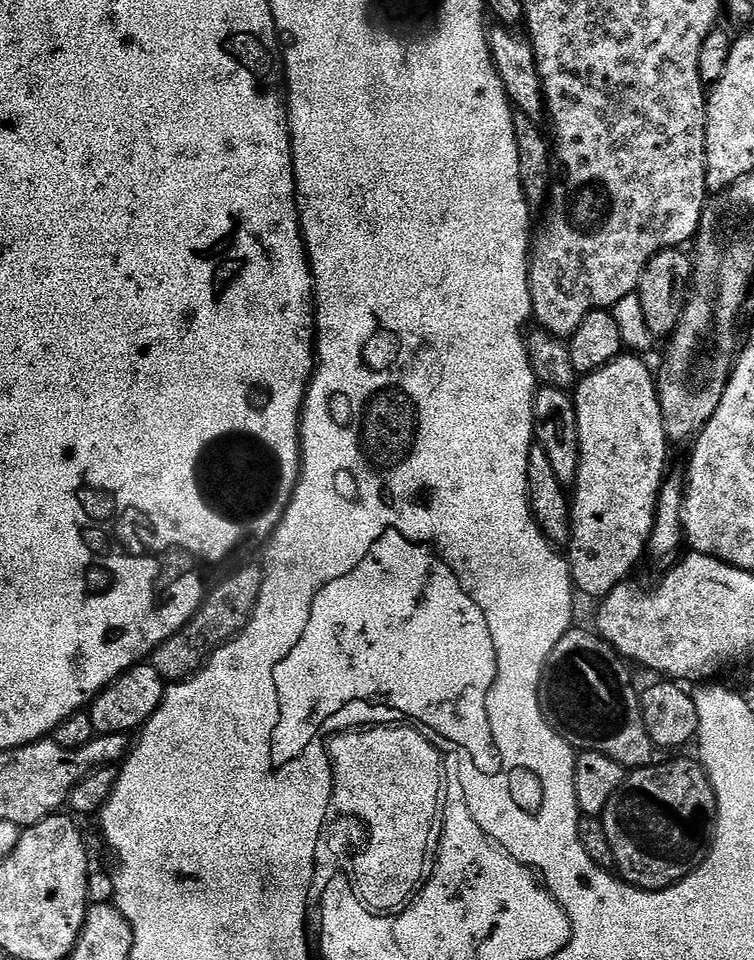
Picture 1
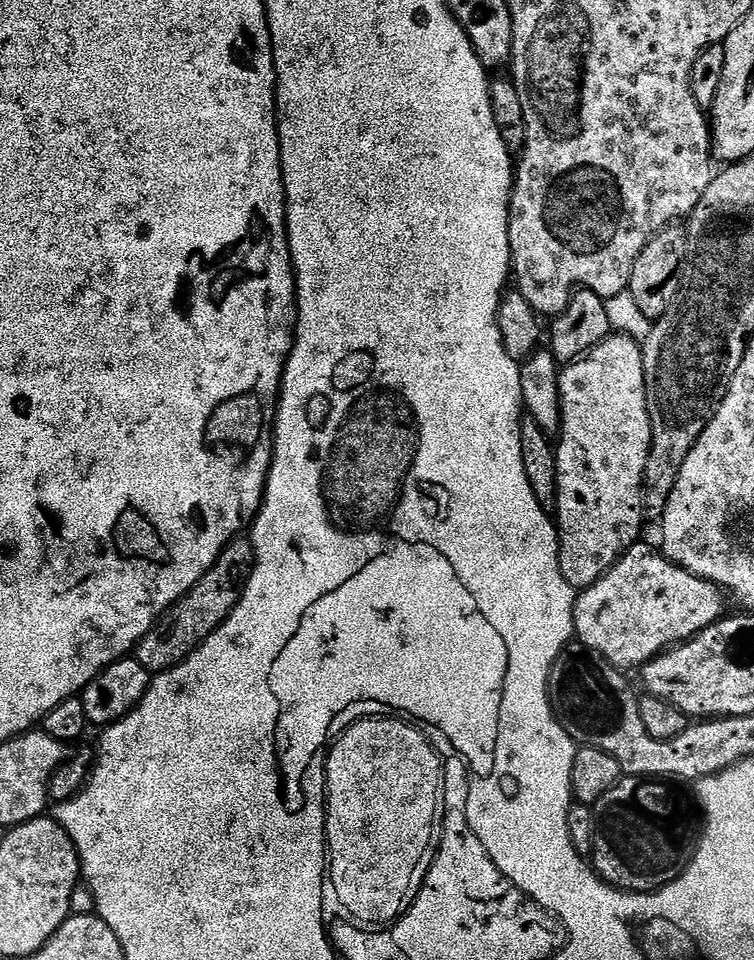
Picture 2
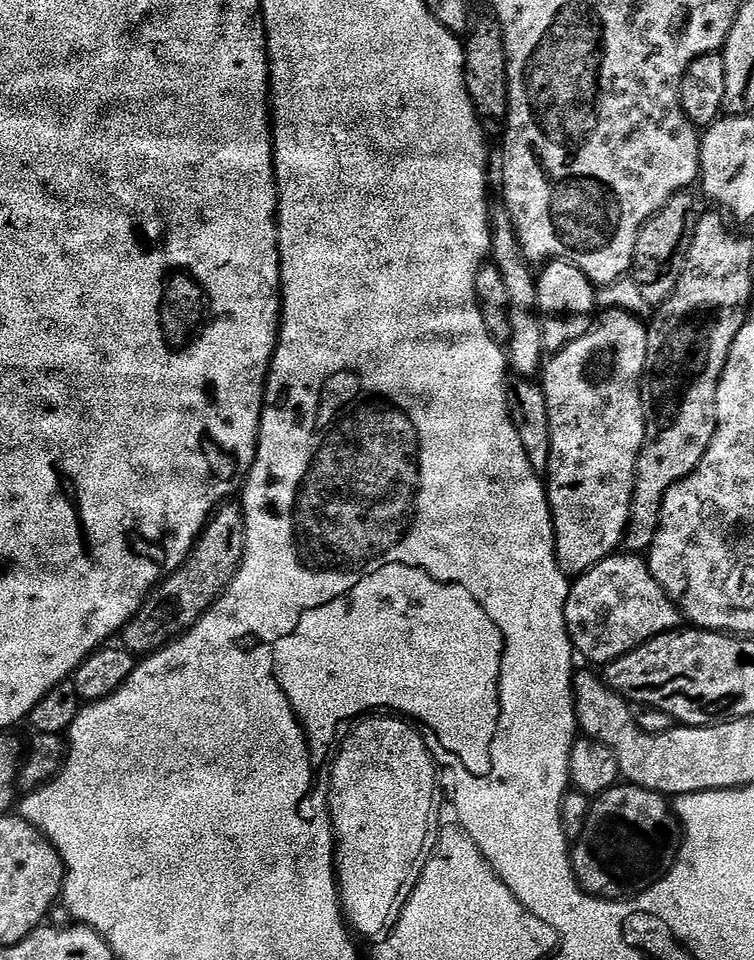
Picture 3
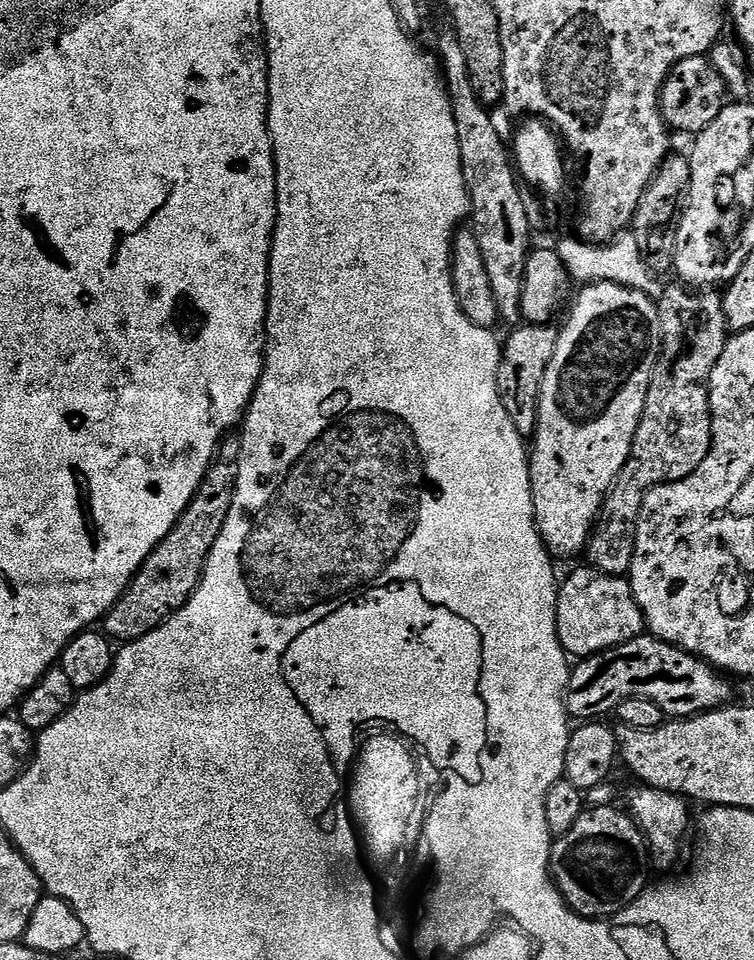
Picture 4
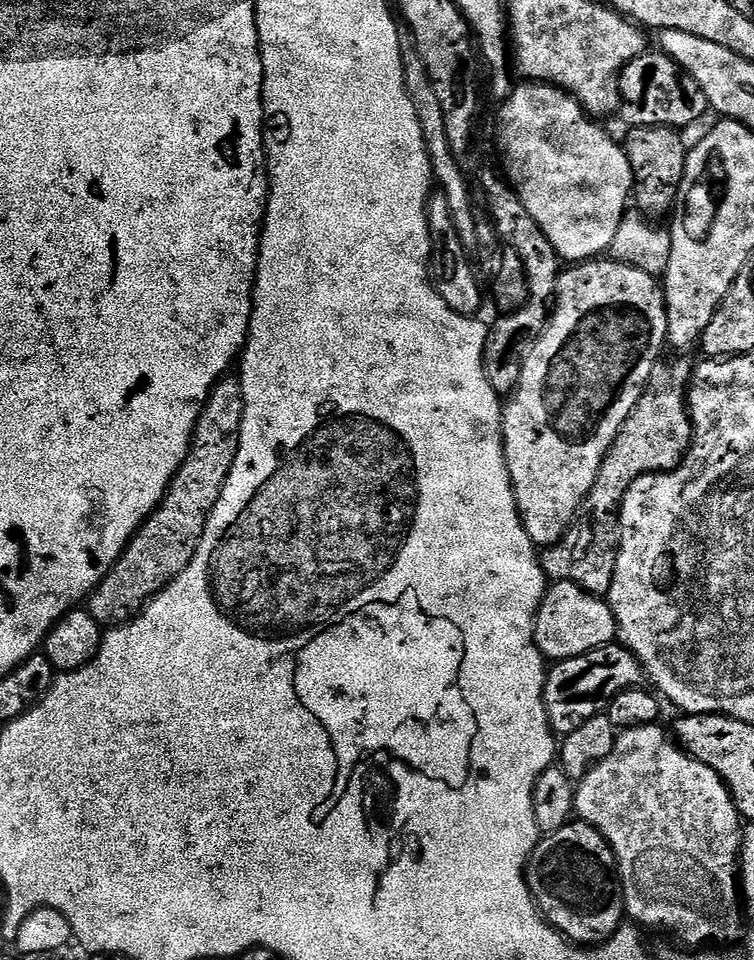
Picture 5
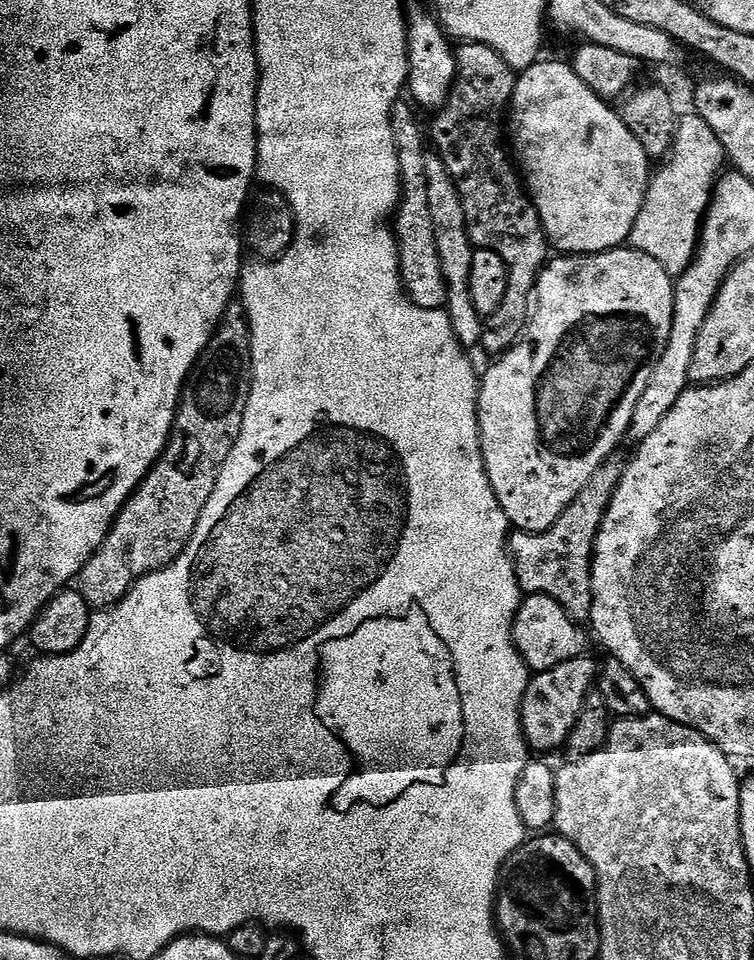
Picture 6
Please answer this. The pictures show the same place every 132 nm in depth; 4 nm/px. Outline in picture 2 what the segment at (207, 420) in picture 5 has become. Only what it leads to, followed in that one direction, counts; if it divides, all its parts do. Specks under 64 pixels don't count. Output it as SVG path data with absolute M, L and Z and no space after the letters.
M251 539L231 540L220 551L220 556L211 570L156 621L156 627L136 643L134 659L142 662L142 666L146 666L146 670L153 674L170 670L187 660L188 655L205 638L214 634L214 630L218 630L218 626L222 626L225 618L232 613L234 606L240 601L241 594L244 593L244 587L248 585L248 575L254 570L255 565L256 551L252 549Z

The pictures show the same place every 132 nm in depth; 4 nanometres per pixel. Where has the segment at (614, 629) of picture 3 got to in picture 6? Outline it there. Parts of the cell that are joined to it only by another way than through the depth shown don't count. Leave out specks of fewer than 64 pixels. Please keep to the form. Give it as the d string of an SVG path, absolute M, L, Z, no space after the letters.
M525 595L516 612L516 621L512 627L512 637L520 657L533 673L545 672L562 662L585 655L589 633L583 632L581 625L572 620L570 614L554 602L554 598Z

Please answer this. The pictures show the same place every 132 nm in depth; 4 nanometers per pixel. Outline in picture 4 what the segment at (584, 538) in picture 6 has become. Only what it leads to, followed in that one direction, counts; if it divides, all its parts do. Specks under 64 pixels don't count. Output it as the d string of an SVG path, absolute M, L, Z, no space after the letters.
M684 286L665 287L658 301L660 309L660 350L652 371L652 381L646 394L642 418L634 434L634 442L626 466L612 483L608 497L596 517L596 527L588 539L587 563L607 576L627 577L634 558L636 519L646 493L660 484L678 484L692 476L708 458L714 443L714 421L708 405L708 379L715 372L718 358L724 355L724 343L730 339L730 329L724 318L724 301L716 290L689 290Z

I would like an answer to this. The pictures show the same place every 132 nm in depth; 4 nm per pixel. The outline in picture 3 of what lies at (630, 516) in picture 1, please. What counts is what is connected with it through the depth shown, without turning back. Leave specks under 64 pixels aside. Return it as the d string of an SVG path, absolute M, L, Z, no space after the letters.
M617 308L607 309L592 325L592 329L578 342L570 342L562 351L555 353L545 363L542 369L542 383L546 394L546 406L550 410L550 462L546 473L546 491L548 493L548 506L552 511L552 534L556 539L556 561L569 578L581 576L589 572L598 562L613 555L621 545L624 533L627 531L629 512L632 509L632 495L636 489L636 463L638 454L644 445L644 403L640 397L639 383L644 379L644 367L648 364L648 328L645 321L629 312Z

